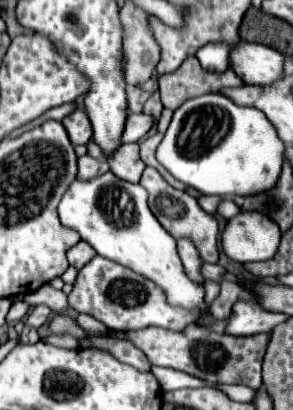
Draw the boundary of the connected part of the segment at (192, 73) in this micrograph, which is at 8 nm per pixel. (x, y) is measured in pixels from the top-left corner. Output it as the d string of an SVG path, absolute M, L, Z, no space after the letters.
M188 56L188 60L184 60L184 64L174 74L160 76L158 84L164 108L176 110L188 98L210 94L224 86L242 86L242 80L230 68L220 74L206 72L202 70L196 56Z

